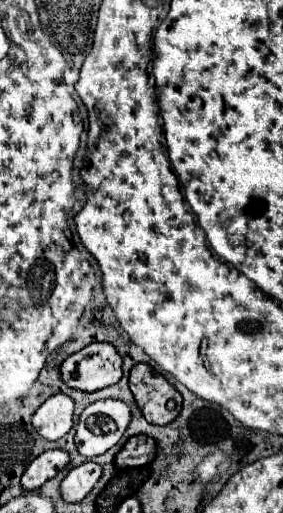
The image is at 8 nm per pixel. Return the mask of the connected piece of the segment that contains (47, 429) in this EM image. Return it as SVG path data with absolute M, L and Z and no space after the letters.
M57 393L37 409L31 421L41 437L47 441L57 441L73 427L73 413L75 401L65 393Z

